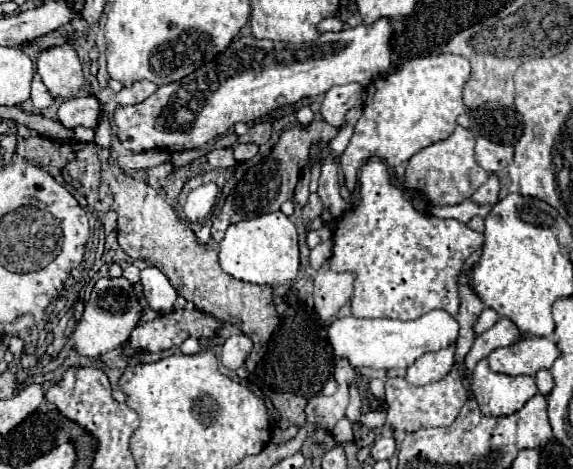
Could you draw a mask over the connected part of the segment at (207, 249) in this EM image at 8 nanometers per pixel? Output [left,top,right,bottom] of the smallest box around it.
[16,135,278,373]

